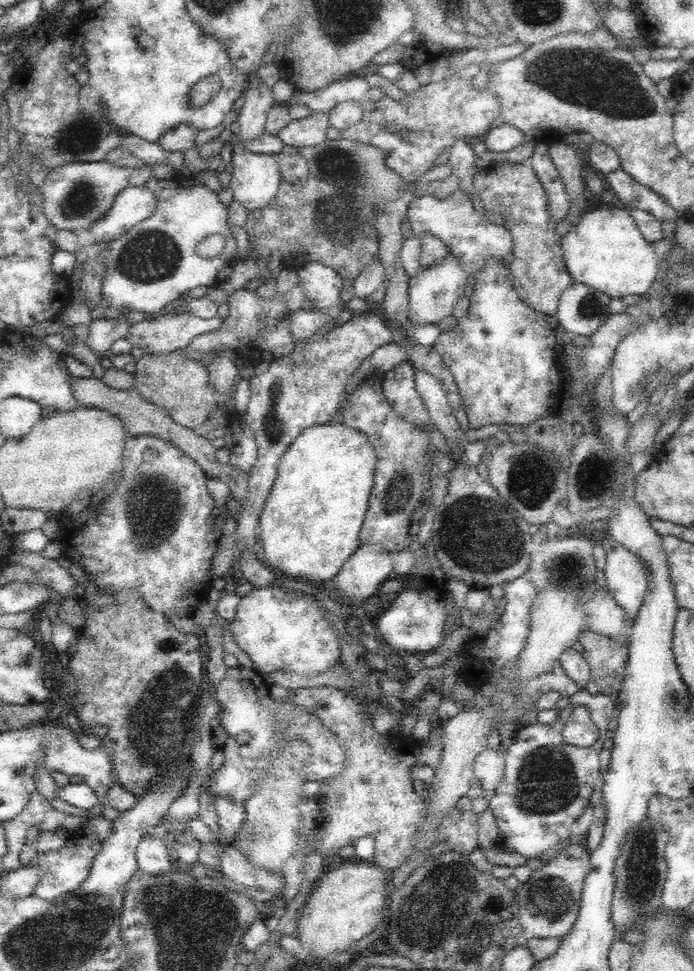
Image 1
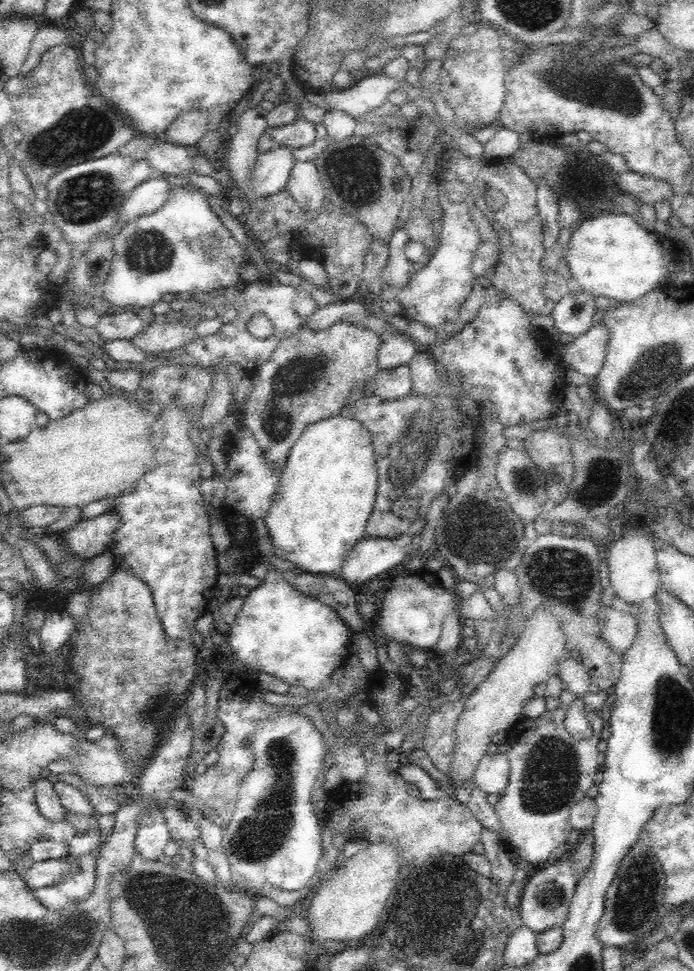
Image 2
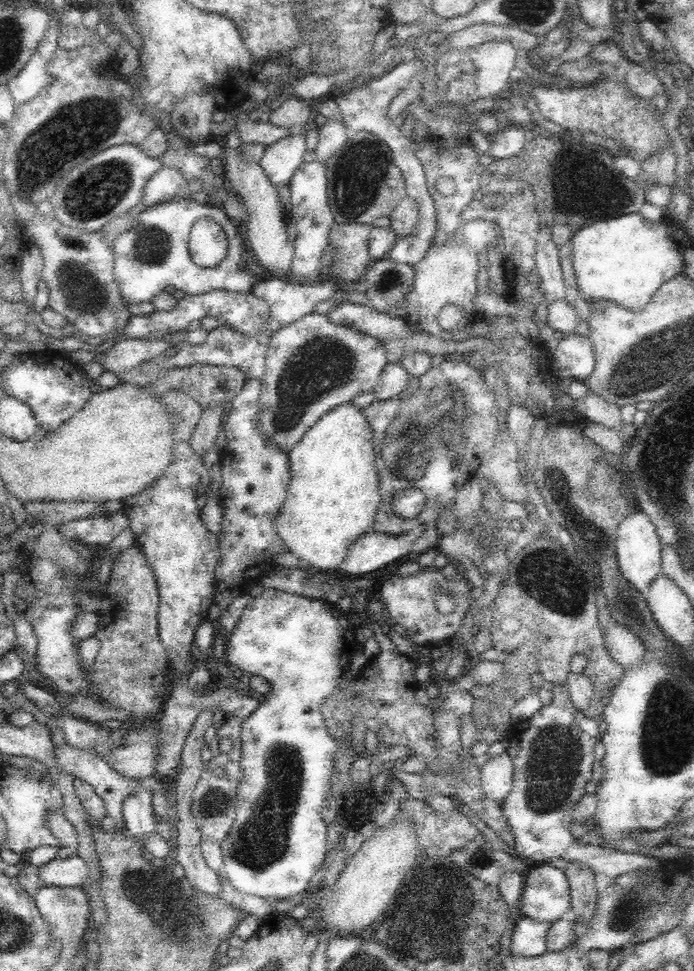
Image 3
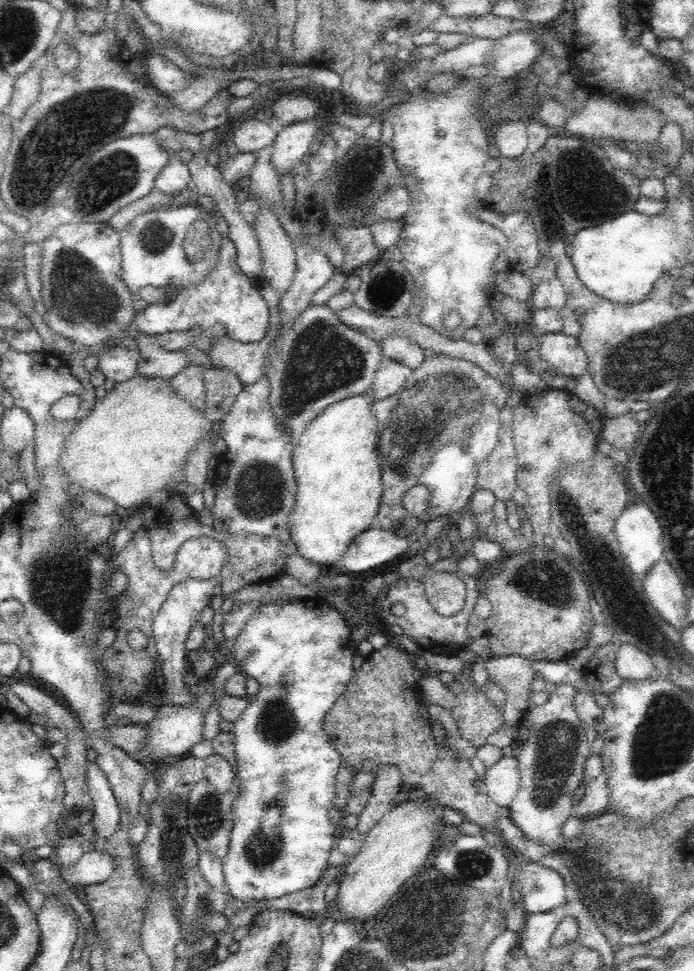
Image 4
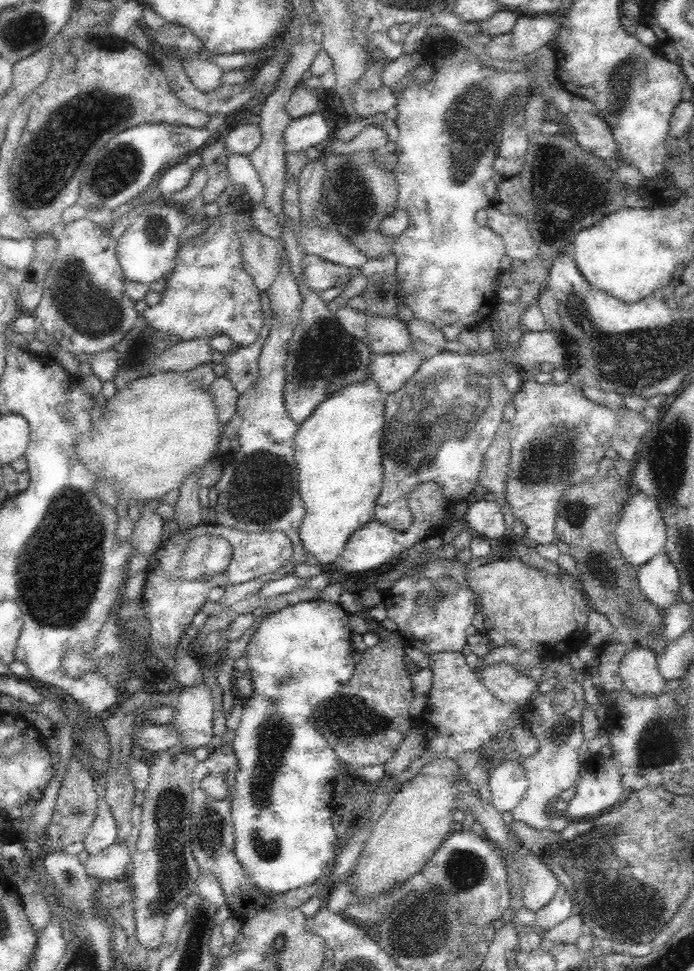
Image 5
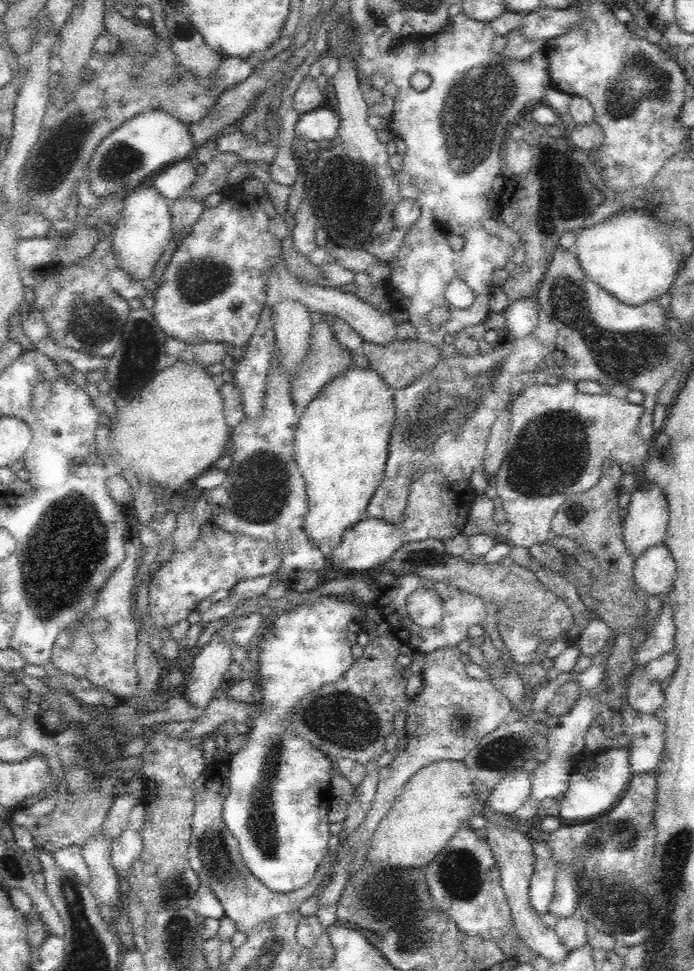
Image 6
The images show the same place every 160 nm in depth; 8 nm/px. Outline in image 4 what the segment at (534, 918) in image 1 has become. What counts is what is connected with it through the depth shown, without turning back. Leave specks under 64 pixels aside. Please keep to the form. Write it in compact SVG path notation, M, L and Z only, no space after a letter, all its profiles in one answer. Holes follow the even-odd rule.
M540 863L520 865L511 881L527 914L552 912L569 899L560 873Z

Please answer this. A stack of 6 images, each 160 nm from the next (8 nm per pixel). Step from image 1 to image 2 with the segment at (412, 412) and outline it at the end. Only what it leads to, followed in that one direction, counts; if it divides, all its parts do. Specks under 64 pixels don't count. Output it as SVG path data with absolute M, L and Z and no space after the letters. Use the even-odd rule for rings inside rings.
M409 365L379 371L372 392L382 400L394 400L412 395L412 377Z

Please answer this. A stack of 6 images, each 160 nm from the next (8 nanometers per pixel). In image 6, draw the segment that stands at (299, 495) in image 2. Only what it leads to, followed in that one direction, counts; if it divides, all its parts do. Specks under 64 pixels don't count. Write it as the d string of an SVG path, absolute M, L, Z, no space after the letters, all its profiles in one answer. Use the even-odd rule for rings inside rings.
M354 366L344 374L329 380L315 399L302 411L293 441L293 458L305 481L309 510L304 520L304 531L326 558L341 541L341 536L366 514L368 504L381 484L390 436L394 427L394 389L386 385L382 376L372 368Z

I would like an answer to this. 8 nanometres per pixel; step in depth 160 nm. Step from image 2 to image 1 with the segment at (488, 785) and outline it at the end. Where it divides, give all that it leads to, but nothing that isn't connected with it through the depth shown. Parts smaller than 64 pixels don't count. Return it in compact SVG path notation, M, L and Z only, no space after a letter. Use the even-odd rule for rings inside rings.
M486 748L474 762L474 780L488 792L496 790L505 770L505 756L500 750Z

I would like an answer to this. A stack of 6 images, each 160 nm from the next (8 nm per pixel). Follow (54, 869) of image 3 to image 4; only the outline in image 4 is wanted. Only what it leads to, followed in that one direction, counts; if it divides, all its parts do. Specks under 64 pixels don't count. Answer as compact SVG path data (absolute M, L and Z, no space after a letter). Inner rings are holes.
M96 849L82 853L74 864L60 868L62 880L69 886L80 884L85 887L104 882L110 878L112 872L114 872L112 857L108 853Z

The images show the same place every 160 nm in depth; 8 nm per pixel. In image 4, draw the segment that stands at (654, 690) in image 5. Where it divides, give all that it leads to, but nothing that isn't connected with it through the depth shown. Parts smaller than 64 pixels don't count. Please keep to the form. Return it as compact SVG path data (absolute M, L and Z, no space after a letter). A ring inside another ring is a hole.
M616 641L616 645L619 648L615 654L615 668L623 680L644 680L652 677L655 668L647 652L623 641Z

